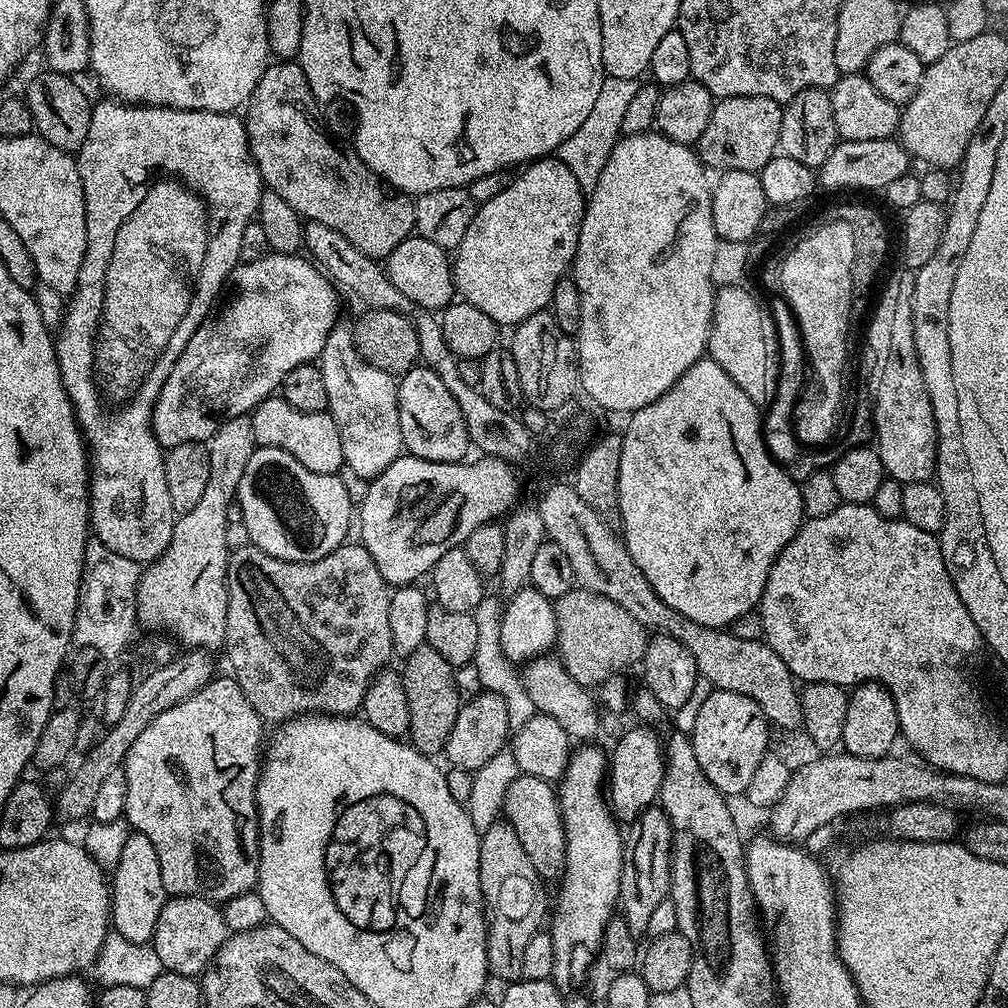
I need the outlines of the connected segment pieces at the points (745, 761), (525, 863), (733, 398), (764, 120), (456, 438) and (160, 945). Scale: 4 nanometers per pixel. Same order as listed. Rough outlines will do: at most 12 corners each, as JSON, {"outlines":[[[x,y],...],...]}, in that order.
{"outlines":[[[712,690],[690,739],[706,778],[743,797],[770,752],[746,694]],[[507,822],[480,837],[488,970],[522,977],[550,896]],[[711,358],[622,432],[624,547],[727,629],[806,517]],[[766,97],[712,105],[701,164],[757,174],[777,155],[782,114]],[[433,369],[397,383],[407,455],[458,464],[466,419]],[[173,896],[150,945],[163,971],[196,978],[229,935],[213,901]]]}

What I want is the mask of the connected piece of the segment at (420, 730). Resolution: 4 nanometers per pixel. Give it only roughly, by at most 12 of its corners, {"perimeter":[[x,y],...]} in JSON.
{"perimeter":[[425,642],[403,661],[407,739],[443,753],[462,697],[450,662]]}

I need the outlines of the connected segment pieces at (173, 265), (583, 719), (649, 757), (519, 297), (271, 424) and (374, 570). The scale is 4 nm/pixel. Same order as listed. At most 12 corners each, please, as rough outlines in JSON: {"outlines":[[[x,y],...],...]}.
{"outlines":[[[93,103],[100,340],[54,336],[95,539],[170,546],[152,428],[262,181],[231,112]],[[555,655],[527,661],[522,679],[537,713],[573,741],[601,731],[597,697]],[[635,726],[610,752],[610,807],[631,822],[657,803],[665,749]],[[531,161],[477,207],[454,288],[498,326],[551,305],[586,194]],[[267,396],[250,413],[261,448],[337,475],[342,439],[327,412]],[[359,542],[228,562],[223,651],[261,721],[352,714],[393,659]]]}

